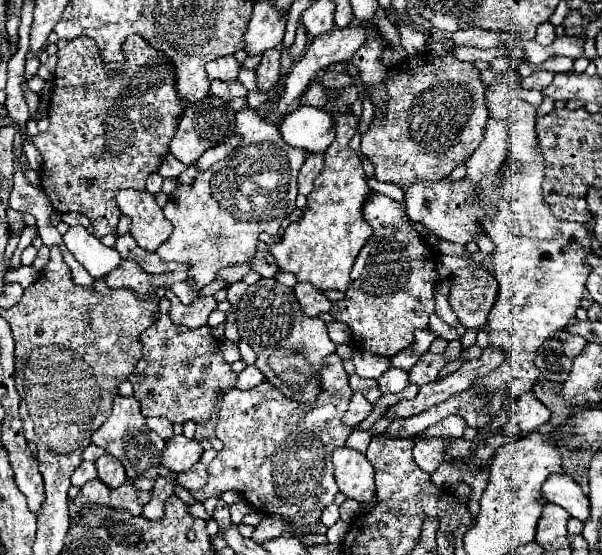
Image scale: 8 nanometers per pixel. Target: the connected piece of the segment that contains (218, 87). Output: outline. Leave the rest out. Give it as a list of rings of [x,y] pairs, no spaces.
[[[213,80],[211,82],[211,94],[213,96],[219,96],[223,100],[233,100],[237,96],[247,96],[247,88],[235,80],[235,82],[219,82],[219,80]]]

